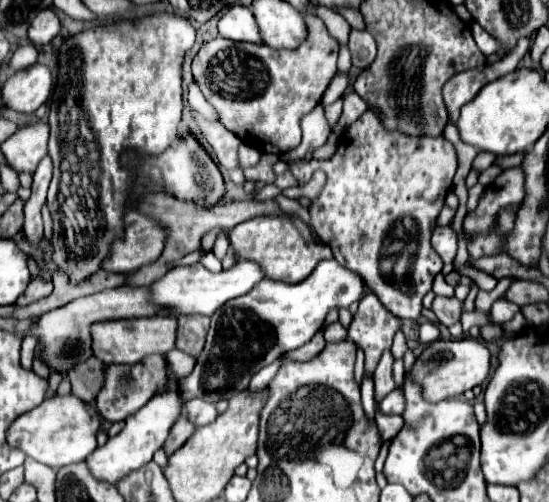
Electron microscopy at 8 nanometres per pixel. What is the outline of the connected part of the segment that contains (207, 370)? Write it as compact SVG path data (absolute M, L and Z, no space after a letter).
M334 258L322 260L316 270L298 284L262 280L250 294L226 302L226 306L212 314L206 346L192 374L180 382L182 398L206 398L208 402L230 400L250 384L250 378L260 368L272 364L280 354L310 342L332 308L350 308L352 302L360 300L362 288L362 278L340 266Z

